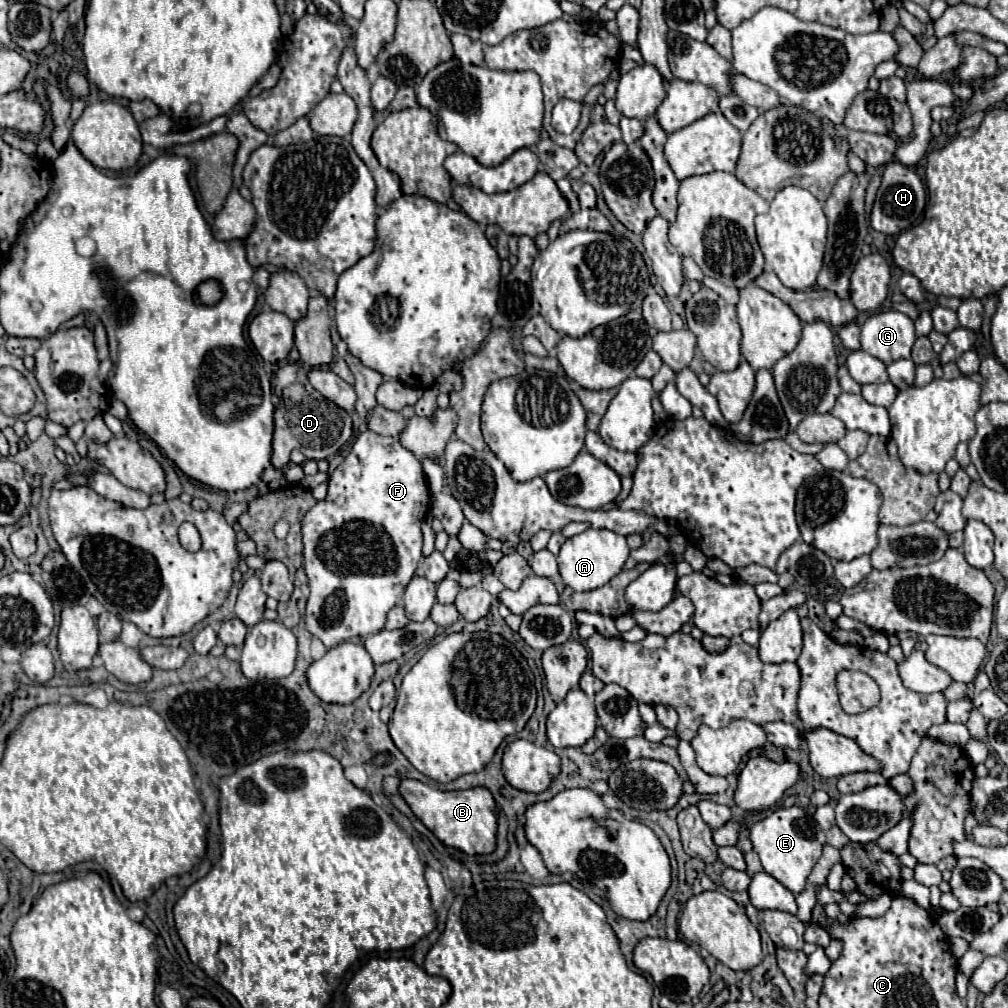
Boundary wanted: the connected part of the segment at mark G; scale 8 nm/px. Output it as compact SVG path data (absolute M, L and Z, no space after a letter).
M893 309L873 313L861 325L863 351L881 359L885 365L911 359L911 347L915 343L913 321Z

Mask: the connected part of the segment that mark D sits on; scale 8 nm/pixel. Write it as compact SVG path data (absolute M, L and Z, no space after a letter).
M299 363L285 365L277 371L275 391L279 393L281 405L275 411L273 457L271 457L273 467L283 469L289 463L289 453L293 449L299 449L307 459L315 461L329 459L353 435L351 415L313 389L311 383L307 381L307 371Z

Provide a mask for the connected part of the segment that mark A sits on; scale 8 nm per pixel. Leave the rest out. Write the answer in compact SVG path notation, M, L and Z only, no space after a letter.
M587 529L571 539L567 539L559 551L559 573L565 585L575 591L593 591L609 583L625 565L629 557L629 545L623 535L617 535L609 529Z

